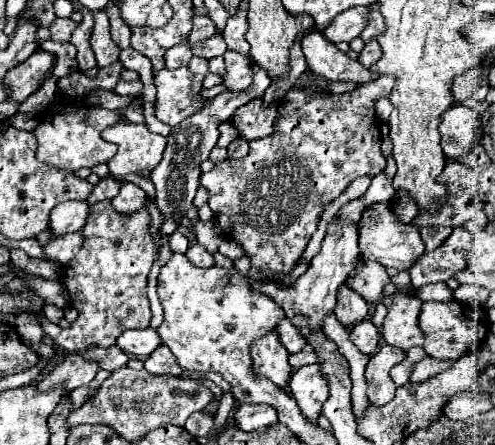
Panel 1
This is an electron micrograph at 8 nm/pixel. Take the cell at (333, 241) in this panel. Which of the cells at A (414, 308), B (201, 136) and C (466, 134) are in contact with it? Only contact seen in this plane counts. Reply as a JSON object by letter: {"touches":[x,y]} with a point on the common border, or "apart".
{"A":"apart","B":"apart","C":"apart"}

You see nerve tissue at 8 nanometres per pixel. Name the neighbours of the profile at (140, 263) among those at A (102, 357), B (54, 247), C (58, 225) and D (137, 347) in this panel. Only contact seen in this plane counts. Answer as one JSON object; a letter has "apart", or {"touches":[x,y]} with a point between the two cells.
{"A":{"touches":[97,345]},"B":{"touches":[79,249]},"C":{"touches":[86,218]},"D":{"touches":[129,329]}}

